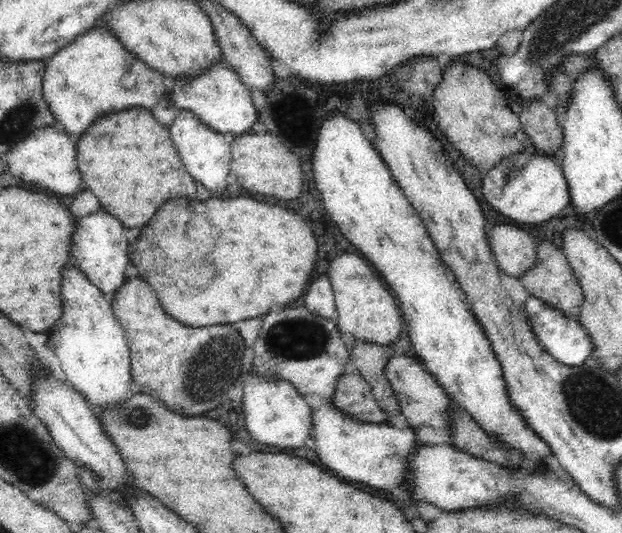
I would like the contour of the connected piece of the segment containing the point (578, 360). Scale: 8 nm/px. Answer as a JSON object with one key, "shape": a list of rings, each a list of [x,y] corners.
{"shape":[[[529,296],[525,301],[526,317],[531,321],[531,330],[534,332],[538,343],[562,365],[582,366],[590,357],[593,348],[589,335],[576,317],[568,317],[559,309],[544,303],[541,299]]]}

